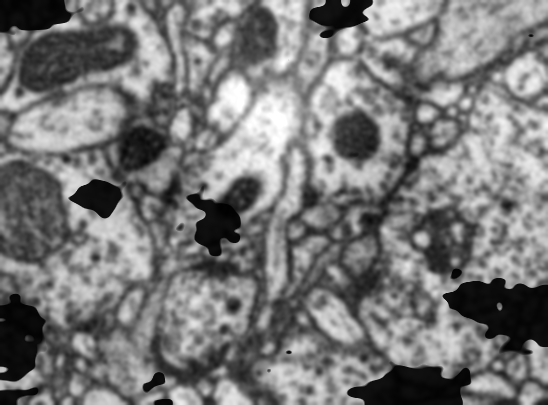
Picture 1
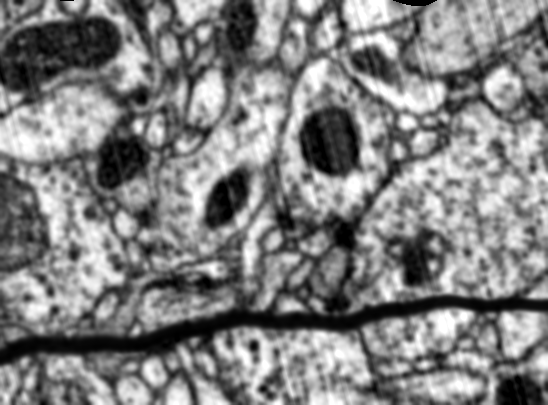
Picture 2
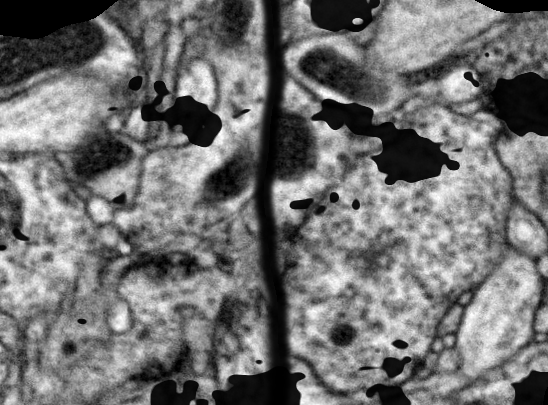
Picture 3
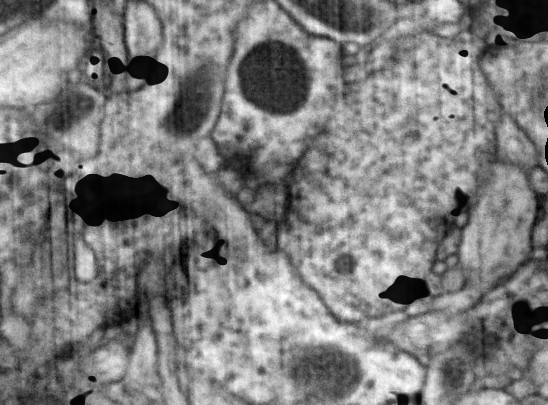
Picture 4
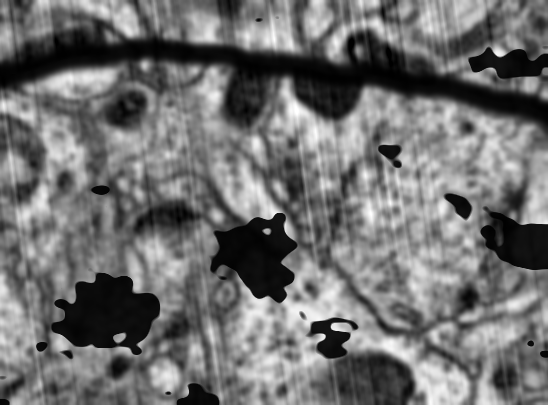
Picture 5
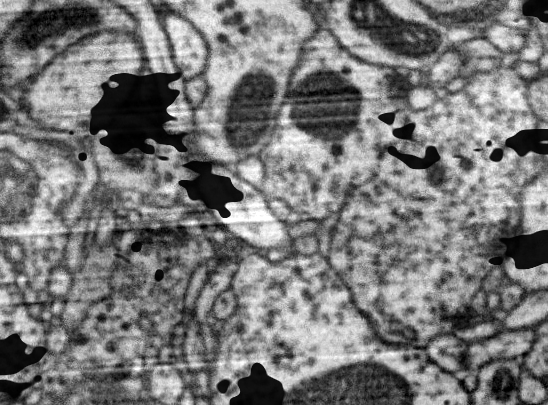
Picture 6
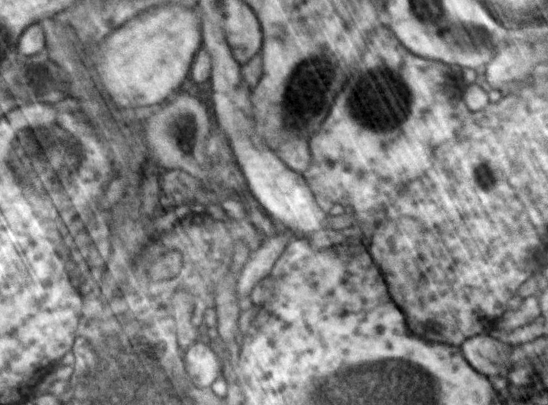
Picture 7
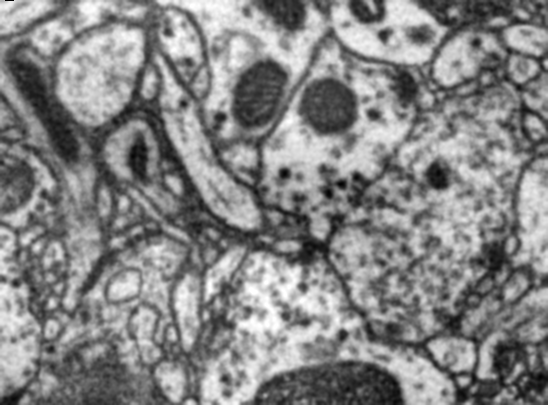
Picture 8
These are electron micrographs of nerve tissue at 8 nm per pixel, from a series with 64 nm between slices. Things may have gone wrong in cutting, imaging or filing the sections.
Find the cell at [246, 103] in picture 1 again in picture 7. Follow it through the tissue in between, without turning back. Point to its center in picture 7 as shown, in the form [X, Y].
[241, 30]

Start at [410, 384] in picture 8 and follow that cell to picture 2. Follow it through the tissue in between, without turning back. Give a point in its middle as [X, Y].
[296, 365]

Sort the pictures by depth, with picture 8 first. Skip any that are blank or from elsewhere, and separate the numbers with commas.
8, 7, 6, 5, 4, 3, 2, 1

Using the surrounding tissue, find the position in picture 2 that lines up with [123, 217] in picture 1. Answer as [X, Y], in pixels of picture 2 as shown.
[98, 233]

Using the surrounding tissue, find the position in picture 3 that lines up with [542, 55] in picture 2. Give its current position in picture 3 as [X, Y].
[501, 54]

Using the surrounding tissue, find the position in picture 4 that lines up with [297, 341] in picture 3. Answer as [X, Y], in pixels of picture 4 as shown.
[308, 272]

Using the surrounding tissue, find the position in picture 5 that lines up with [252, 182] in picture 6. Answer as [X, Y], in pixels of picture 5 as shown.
[253, 156]

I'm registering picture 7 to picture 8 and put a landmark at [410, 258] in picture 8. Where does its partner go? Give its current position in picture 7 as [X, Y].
[452, 257]

